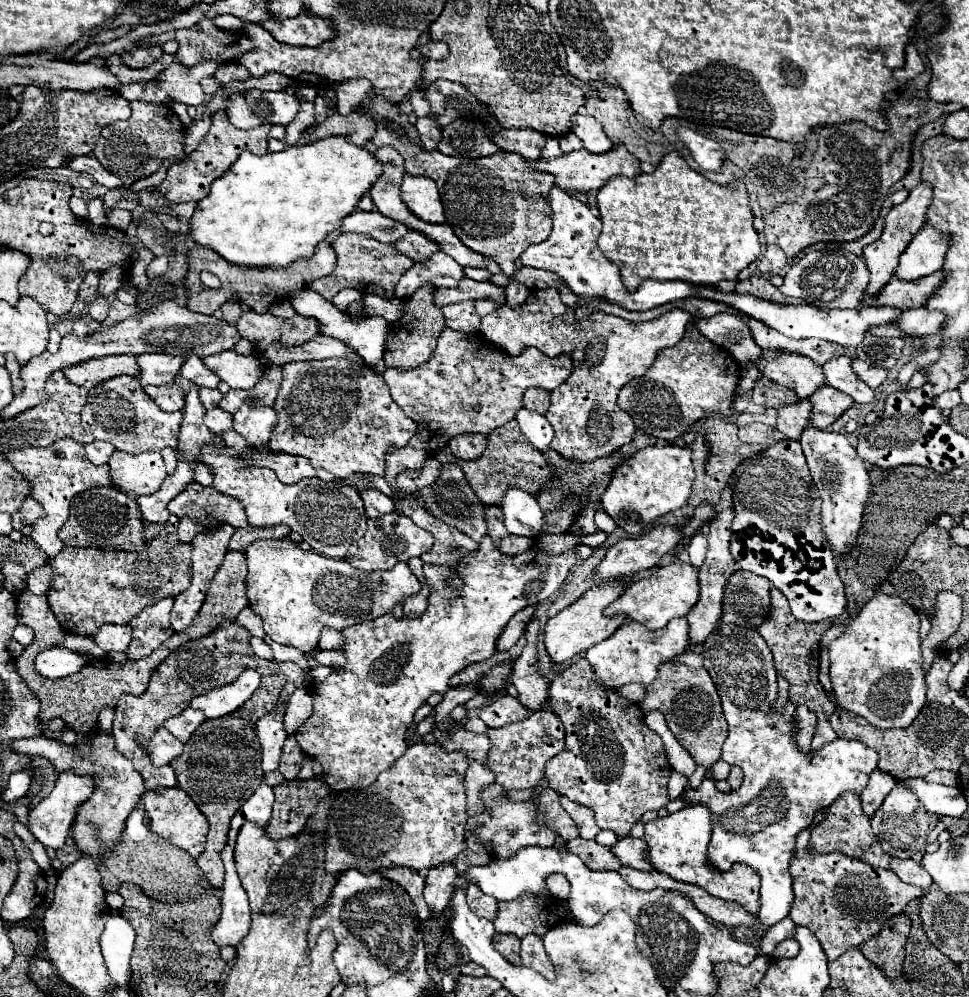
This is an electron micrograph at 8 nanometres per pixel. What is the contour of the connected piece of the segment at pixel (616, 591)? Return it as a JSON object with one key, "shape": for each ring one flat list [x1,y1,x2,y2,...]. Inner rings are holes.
{"shape":[[605,582,601,586,595,586,591,590,587,590,577,602,573,602,571,606,567,606,565,610,561,610,557,616,553,616,547,624,545,624,545,648,547,654,553,662,567,662,577,654,587,652,591,646,607,640,623,622,625,616,613,616,613,618,605,618,603,610,607,608,609,602,615,600,615,596,619,596,625,588,625,582]]}

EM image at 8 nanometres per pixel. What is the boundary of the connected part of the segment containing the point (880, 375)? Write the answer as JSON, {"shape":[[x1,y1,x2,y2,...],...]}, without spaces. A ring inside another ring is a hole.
{"shape":[[853,358,853,372,859,380,863,380,869,388,877,388,885,378,887,378,887,372,883,368,875,368,875,366,869,366,867,362,859,360,859,358]]}

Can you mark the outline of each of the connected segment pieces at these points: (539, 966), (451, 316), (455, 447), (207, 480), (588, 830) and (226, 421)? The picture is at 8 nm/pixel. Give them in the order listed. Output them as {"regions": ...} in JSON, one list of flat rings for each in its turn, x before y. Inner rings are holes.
{"regions":[[[527,934,525,938,521,938,521,960,523,960,523,966,537,970,547,980,555,980,553,964,549,960,549,954,543,948,541,936]],[[457,302,457,304,449,304,443,308,443,316,447,320,447,326,451,330,459,330,459,332,479,332,479,322,481,318,475,312,473,302]],[[457,434,449,440,449,448,459,460,475,460,487,448,487,436,483,434]],[[195,464,195,482,199,482,201,486,211,486,213,484,213,472,209,466,205,464]],[[561,796,561,806,563,806,565,812,575,820,581,838,593,840,593,838,599,834,599,826,597,826,597,822,595,822,593,810,589,810,589,808,577,804,577,802,571,802,571,800,565,798,565,796]],[[213,408,213,410,209,410,209,412,205,414,205,426,207,426,213,434,221,436,223,432,227,432,227,430,233,428,233,416,231,416,229,412,221,410,221,408]]]}

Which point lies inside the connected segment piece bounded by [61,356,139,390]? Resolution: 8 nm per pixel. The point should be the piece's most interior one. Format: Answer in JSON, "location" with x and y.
{"location":[87,374]}

